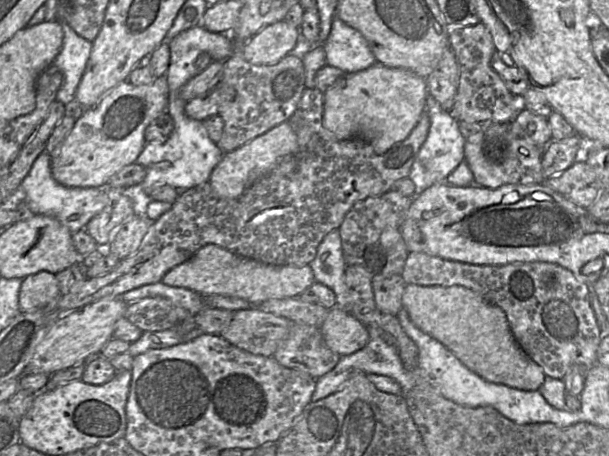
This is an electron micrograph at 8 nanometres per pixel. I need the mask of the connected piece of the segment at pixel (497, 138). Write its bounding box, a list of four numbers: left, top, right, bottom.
[465,122,544,188]

